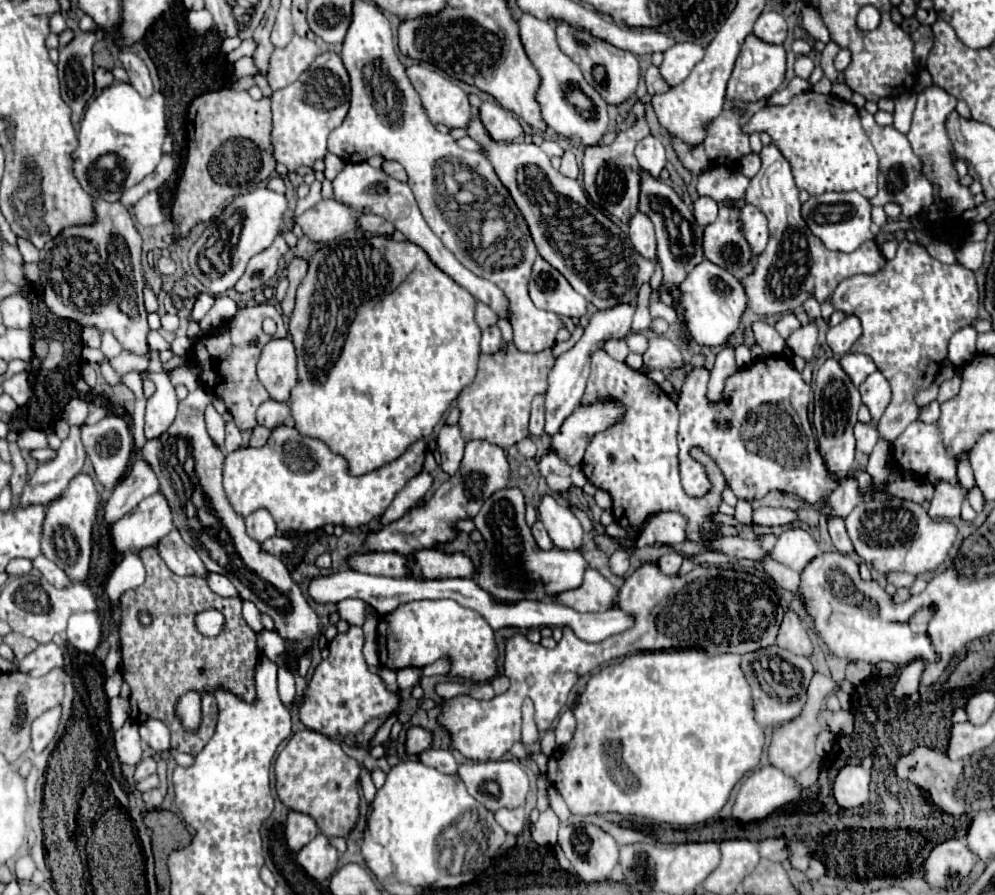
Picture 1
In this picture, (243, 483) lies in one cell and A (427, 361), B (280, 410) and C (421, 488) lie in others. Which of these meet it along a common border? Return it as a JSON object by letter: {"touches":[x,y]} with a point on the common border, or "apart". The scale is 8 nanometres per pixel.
{"A":{"touches":[345,459]},"B":{"touches":[280,425]},"C":{"touches":[396,493]}}

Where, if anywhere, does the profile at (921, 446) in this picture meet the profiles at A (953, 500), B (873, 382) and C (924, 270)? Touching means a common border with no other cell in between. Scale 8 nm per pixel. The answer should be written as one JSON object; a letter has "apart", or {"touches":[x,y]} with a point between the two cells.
{"A":{"touches":[946,481]},"B":"apart","C":{"touches":[903,431]}}

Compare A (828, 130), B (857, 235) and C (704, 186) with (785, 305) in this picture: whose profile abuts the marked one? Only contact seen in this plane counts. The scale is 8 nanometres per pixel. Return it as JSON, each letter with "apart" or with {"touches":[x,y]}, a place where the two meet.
{"A":{"touches":[788,164]},"B":{"touches":[821,240]},"C":{"touches":[747,188]}}

